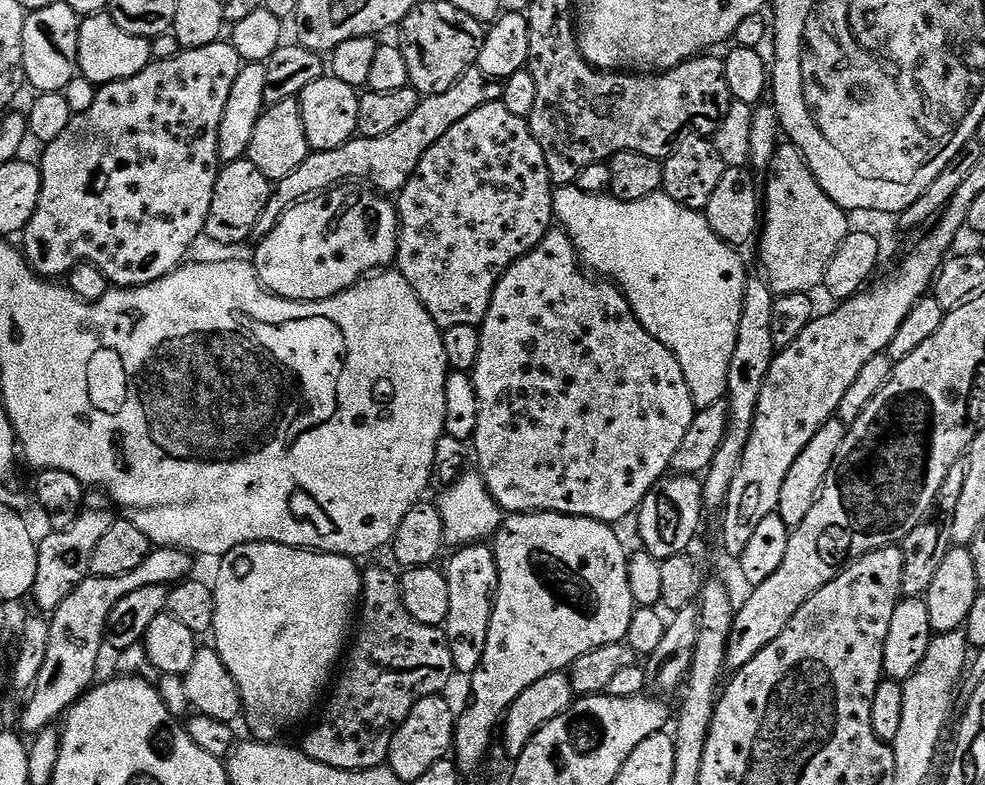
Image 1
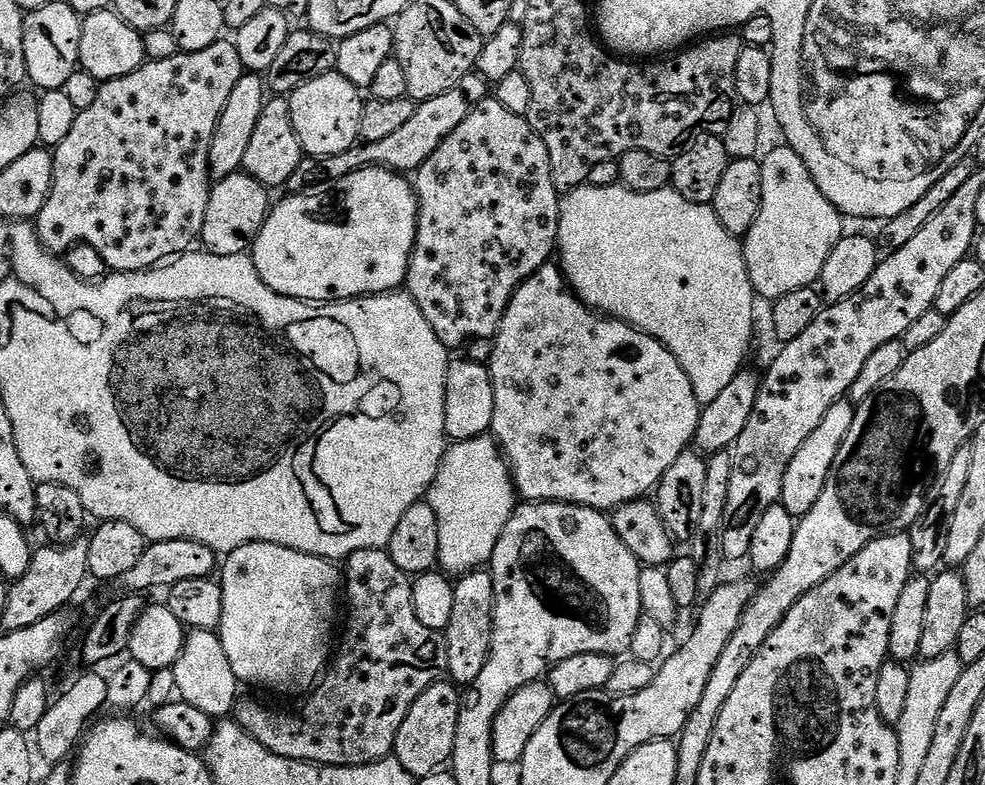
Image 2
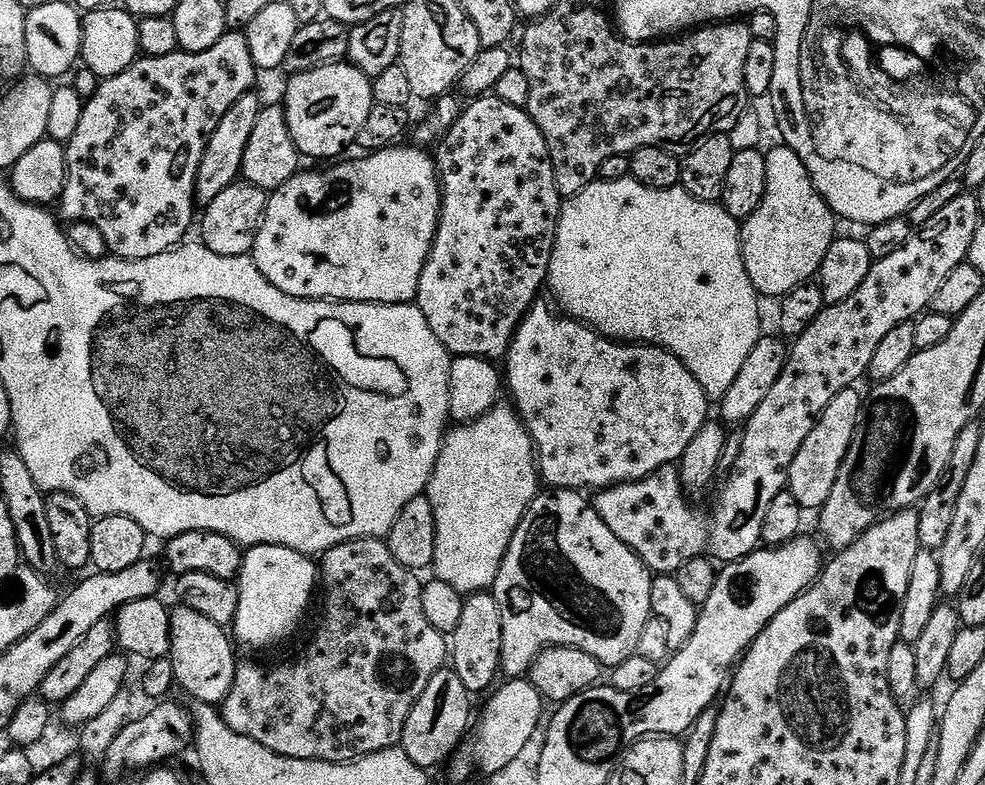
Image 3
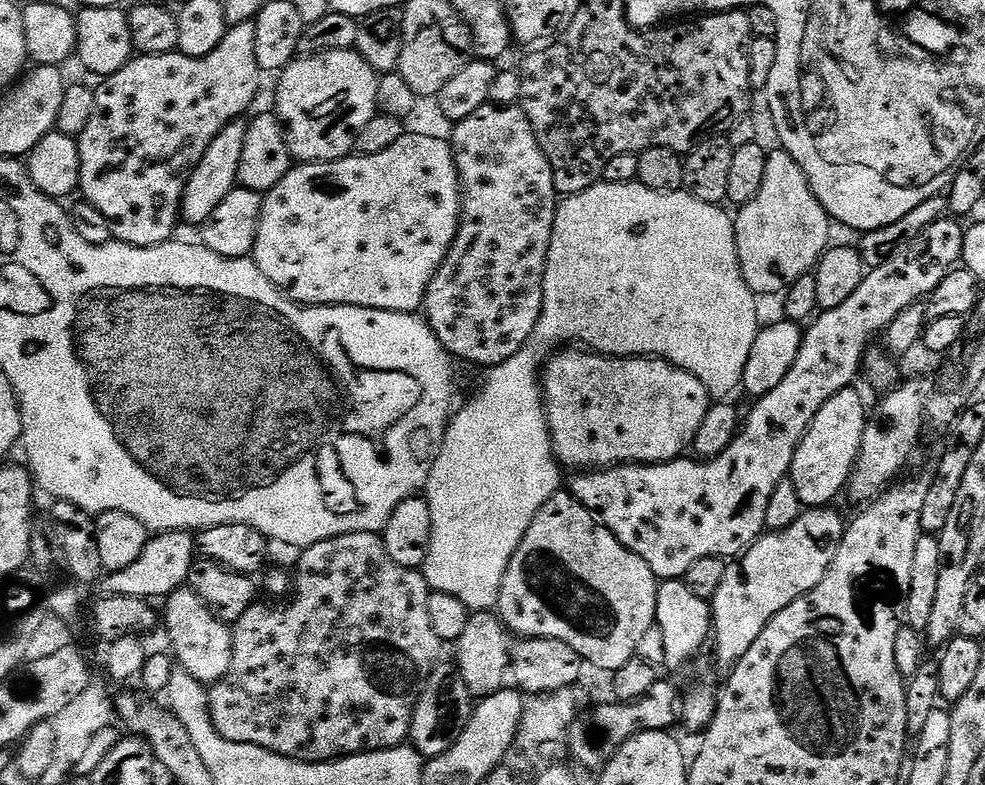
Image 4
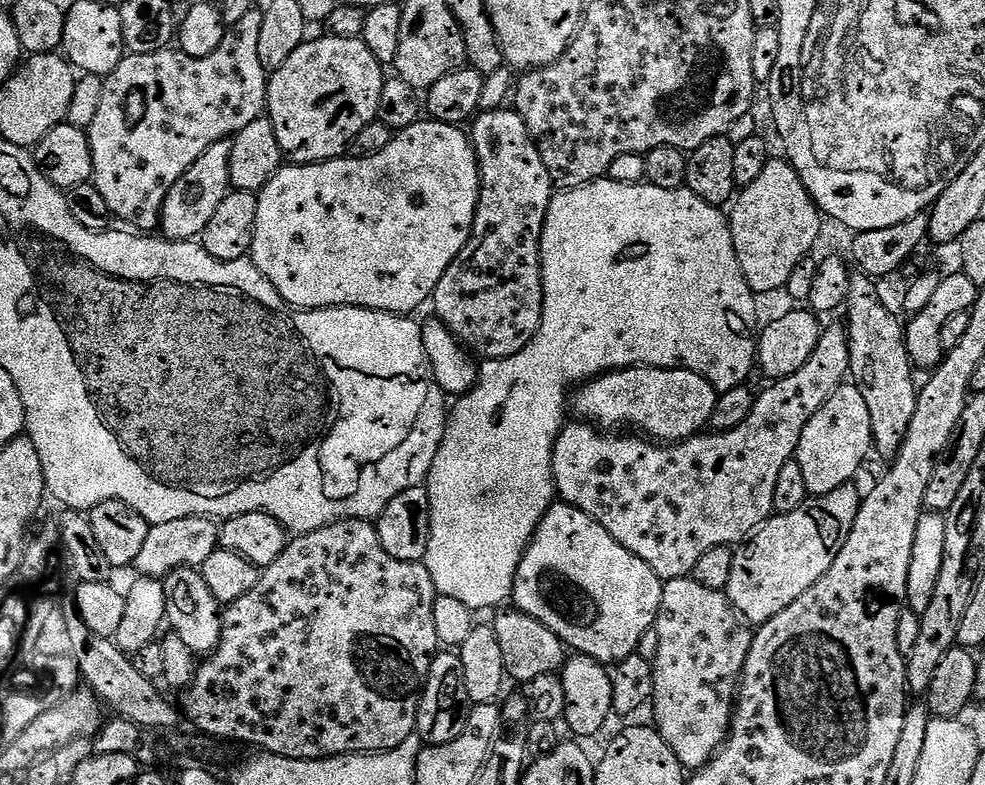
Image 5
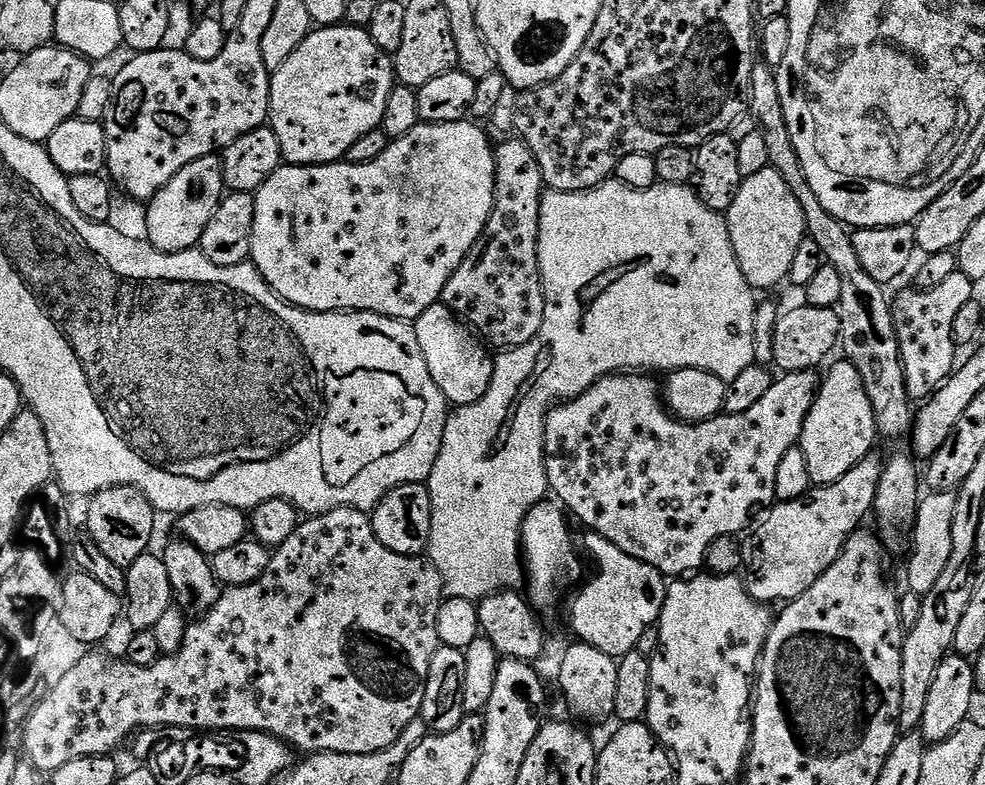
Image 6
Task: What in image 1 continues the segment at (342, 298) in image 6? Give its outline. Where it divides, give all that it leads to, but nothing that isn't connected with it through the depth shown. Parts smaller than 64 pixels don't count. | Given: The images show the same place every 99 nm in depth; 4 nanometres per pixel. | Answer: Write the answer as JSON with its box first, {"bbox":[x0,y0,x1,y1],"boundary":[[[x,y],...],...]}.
{"bbox":[254,186,400,300],"boundary":[[[337,186],[319,196],[313,196],[311,200],[301,200],[300,203],[292,205],[286,210],[286,214],[282,214],[282,218],[278,218],[274,230],[270,230],[270,234],[262,237],[259,241],[260,245],[256,248],[254,263],[256,265],[256,276],[260,279],[260,283],[269,292],[273,292],[274,295],[280,296],[284,300],[325,300],[338,295],[339,292],[345,292],[355,284],[359,284],[369,274],[375,273],[377,270],[387,269],[395,261],[396,251],[400,248],[398,208],[393,201],[391,204],[388,200],[391,199],[387,195],[381,194],[368,186]]]}

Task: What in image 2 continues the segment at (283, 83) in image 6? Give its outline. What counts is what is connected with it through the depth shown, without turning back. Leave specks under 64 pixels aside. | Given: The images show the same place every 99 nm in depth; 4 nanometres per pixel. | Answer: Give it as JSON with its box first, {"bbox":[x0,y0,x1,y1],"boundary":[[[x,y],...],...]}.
{"bbox":[288,70,366,158],"boundary":[[[333,70],[318,78],[310,78],[310,82],[302,82],[288,96],[290,102],[290,118],[294,118],[294,130],[298,134],[298,142],[302,142],[305,153],[312,158],[323,158],[342,154],[355,148],[360,140],[360,123],[362,110],[366,100],[361,89],[346,82],[340,73]]]}

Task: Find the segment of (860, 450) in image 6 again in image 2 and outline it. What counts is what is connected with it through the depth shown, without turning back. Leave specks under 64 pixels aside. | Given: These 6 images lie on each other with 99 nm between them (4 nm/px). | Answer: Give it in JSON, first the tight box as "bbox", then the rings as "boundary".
{"bbox":[779,398,856,517],"boundary":[[[845,398],[834,402],[830,410],[826,410],[826,418],[818,422],[818,427],[806,442],[802,442],[798,454],[790,458],[790,466],[786,466],[786,474],[782,478],[782,494],[779,503],[790,510],[794,517],[802,517],[814,510],[814,502],[822,498],[822,486],[826,486],[826,478],[830,474],[830,466],[834,466],[834,458],[838,458],[838,450],[842,450],[842,442],[846,442],[846,434],[850,434],[850,426],[854,426],[856,413],[853,401]]]}

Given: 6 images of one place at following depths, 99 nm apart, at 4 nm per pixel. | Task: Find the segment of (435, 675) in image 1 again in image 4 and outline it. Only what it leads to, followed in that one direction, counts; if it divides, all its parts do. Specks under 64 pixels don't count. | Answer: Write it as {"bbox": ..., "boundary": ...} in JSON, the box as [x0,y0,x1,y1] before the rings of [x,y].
{"bbox":[208,532,442,764],"boundary":[[[375,532],[342,534],[338,538],[326,538],[326,542],[318,542],[314,546],[303,549],[303,551],[299,553],[299,556],[300,561],[296,564],[296,576],[294,572],[294,591],[291,593],[290,599],[287,601],[289,604],[286,605],[285,608],[268,609],[263,602],[254,603],[250,606],[250,610],[246,610],[246,614],[242,614],[242,618],[238,618],[236,623],[231,625],[232,665],[230,666],[230,670],[220,679],[220,681],[208,688],[208,710],[210,712],[210,718],[218,730],[218,734],[222,734],[222,738],[226,738],[230,742],[246,742],[247,744],[253,744],[254,746],[262,746],[274,754],[285,756],[291,760],[301,760],[304,764],[326,764],[345,756],[356,756],[359,752],[380,752],[383,748],[401,747],[401,745],[409,739],[412,731],[412,711],[415,710],[416,703],[420,701],[420,691],[424,689],[424,683],[428,681],[430,674],[442,660],[442,656],[440,656],[442,641],[438,638],[438,634],[434,634],[434,629],[430,627],[430,614],[426,611],[426,602],[428,601],[428,593],[430,589],[423,571],[398,566],[398,562],[394,562],[394,558],[390,558],[390,554],[386,554],[386,546],[384,545],[383,539],[381,539],[381,537]]]}

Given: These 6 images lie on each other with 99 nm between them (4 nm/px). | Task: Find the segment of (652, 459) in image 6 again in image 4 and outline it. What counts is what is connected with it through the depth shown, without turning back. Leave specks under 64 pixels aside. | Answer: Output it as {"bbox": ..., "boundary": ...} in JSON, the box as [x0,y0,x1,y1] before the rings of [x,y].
{"bbox":[572,218,964,581],"boundary":[[[956,218],[935,220],[918,238],[914,238],[902,250],[898,250],[882,266],[865,271],[862,286],[842,302],[842,306],[823,309],[807,325],[802,350],[790,366],[790,374],[770,390],[770,394],[759,397],[737,432],[734,442],[722,454],[711,458],[681,458],[667,460],[665,464],[617,464],[614,468],[584,470],[572,480],[572,497],[594,516],[626,550],[638,554],[646,566],[655,574],[657,581],[679,580],[686,570],[698,562],[698,558],[736,558],[747,552],[765,531],[766,506],[774,495],[778,482],[782,482],[792,470],[794,454],[818,410],[834,398],[843,388],[853,387],[856,375],[861,375],[864,353],[873,343],[872,335],[884,329],[906,310],[906,306],[919,304],[931,296],[932,291],[960,264],[964,228]]]}

